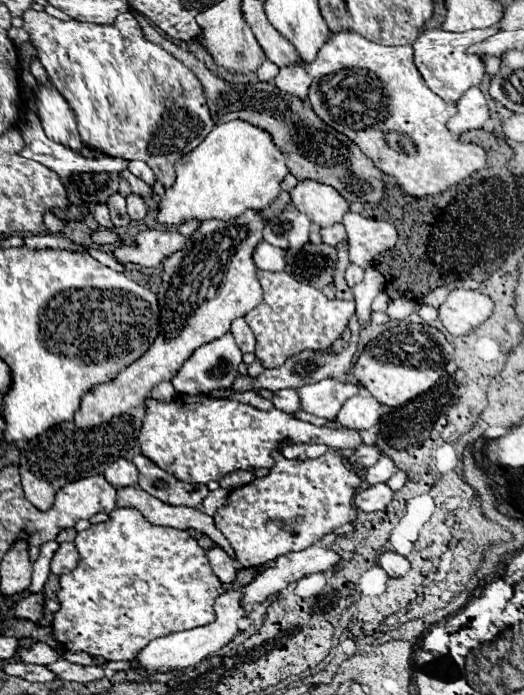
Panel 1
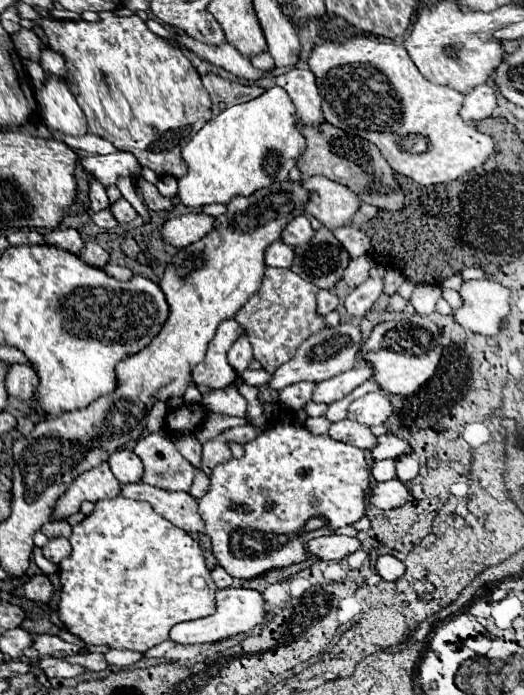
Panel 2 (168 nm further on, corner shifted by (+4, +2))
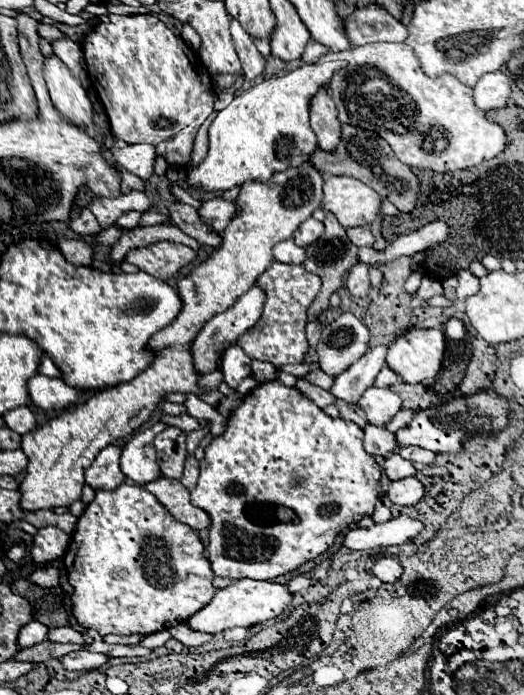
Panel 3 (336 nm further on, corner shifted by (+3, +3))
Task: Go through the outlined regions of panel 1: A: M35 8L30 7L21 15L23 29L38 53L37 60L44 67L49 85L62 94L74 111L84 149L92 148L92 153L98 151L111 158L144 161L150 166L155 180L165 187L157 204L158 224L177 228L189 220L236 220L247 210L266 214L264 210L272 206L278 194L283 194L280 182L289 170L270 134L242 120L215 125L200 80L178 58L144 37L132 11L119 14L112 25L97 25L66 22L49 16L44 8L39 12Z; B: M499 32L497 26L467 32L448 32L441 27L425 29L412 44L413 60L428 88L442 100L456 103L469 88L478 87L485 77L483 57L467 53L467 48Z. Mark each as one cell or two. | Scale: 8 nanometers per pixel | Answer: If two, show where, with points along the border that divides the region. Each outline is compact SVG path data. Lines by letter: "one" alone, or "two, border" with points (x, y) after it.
A: two, border (214, 124), (198, 145), (175, 162), (173, 182), (165, 187)
B: one

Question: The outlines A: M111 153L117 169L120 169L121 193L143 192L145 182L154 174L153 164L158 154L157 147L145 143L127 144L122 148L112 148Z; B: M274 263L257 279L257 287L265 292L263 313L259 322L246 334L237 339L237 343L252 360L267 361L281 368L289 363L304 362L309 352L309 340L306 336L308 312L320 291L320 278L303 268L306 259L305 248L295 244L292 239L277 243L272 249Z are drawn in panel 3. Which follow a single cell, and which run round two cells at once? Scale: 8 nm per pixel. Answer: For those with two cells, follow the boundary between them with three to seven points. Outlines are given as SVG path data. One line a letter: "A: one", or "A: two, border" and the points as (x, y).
A: two, border (120, 170), (132, 172), (144, 182)
B: two, border (274, 261), (288, 263), (301, 264)

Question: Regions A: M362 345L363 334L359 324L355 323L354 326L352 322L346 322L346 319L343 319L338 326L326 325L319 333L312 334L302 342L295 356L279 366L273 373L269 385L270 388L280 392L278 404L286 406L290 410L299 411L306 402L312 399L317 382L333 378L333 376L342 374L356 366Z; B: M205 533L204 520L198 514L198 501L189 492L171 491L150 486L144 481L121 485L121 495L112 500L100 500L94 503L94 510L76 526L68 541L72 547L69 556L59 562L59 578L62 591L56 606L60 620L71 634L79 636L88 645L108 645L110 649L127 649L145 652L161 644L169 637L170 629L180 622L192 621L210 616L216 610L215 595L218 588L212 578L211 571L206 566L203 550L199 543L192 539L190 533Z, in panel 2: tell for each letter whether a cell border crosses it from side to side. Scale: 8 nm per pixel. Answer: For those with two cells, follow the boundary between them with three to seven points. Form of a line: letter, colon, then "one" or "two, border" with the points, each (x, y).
A: two, border (316, 383), (303, 380), (291, 383), (278, 390)
B: two, border (120, 495), (145, 500), (157, 513), (189, 533)

